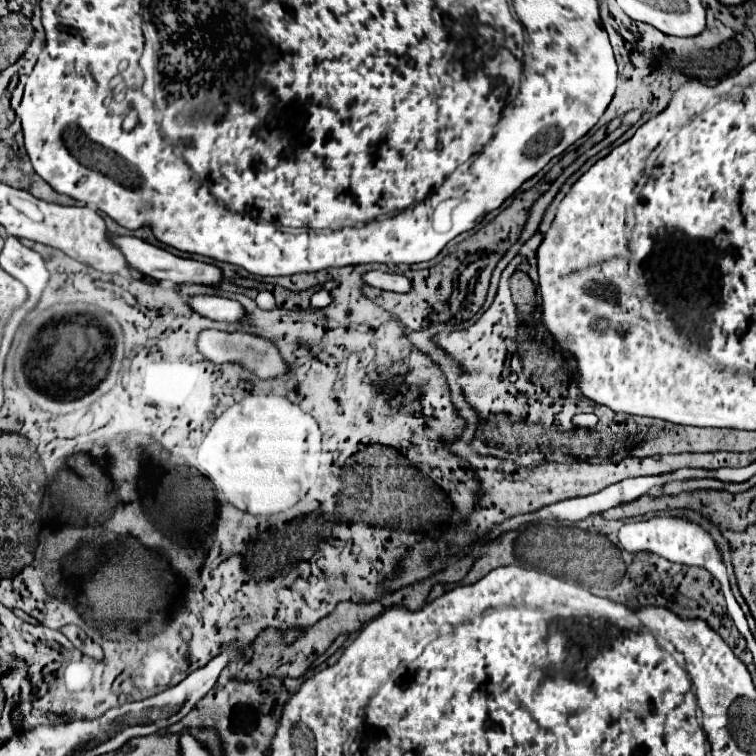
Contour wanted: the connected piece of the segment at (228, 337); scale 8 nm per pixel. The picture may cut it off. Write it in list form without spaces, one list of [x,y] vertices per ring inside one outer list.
[[[205,329],[197,335],[197,349],[199,353],[219,365],[219,363],[239,363],[243,369],[257,373],[259,379],[273,379],[273,377],[283,377],[289,369],[289,365],[283,361],[281,353],[277,353],[277,345],[269,345],[269,341],[261,341],[261,337],[249,337],[249,333],[227,333],[227,331],[217,331],[217,329]]]

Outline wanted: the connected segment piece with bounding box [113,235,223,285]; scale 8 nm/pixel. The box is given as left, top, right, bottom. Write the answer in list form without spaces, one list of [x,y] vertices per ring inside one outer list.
[[[113,235],[113,243],[123,251],[125,259],[129,261],[129,265],[137,271],[141,271],[143,275],[147,277],[153,277],[157,281],[171,281],[171,283],[203,283],[203,285],[219,285],[223,281],[223,271],[215,265],[209,265],[209,263],[203,263],[203,261],[195,261],[195,259],[183,259],[183,257],[177,257],[165,249],[159,249],[143,239],[137,239],[137,237],[119,237],[119,235]]]

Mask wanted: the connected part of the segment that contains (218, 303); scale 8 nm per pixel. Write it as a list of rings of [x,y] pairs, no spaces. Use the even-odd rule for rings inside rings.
[[[189,295],[185,297],[187,305],[195,313],[201,313],[207,319],[237,325],[237,321],[245,321],[245,313],[241,313],[241,303],[217,295]]]

